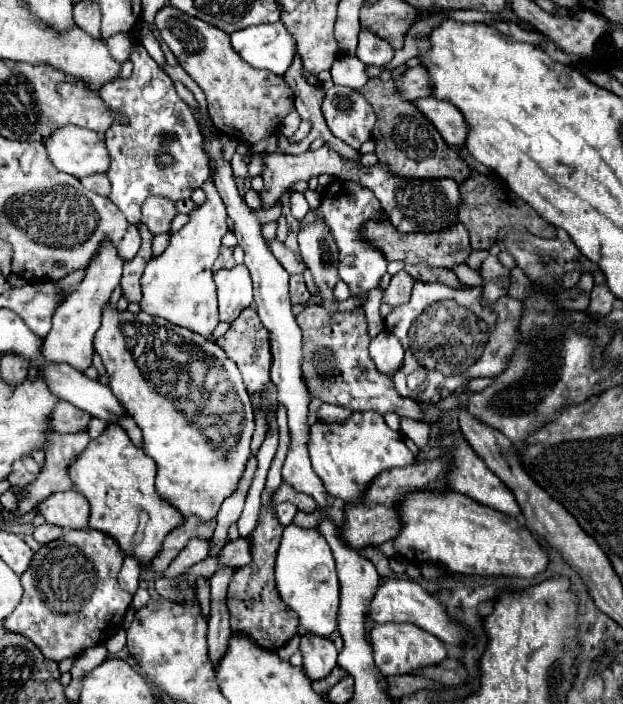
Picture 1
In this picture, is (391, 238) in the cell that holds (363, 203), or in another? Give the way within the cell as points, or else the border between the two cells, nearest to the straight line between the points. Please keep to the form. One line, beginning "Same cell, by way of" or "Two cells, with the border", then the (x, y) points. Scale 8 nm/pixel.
Two cells, with the border (378, 220), (371, 219), (364, 222), (361, 233), (372, 246), (375, 246), (382, 252), (387, 263)

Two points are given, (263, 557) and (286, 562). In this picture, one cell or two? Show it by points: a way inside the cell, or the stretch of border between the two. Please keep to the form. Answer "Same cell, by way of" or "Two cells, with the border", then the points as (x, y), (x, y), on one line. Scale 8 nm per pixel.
Two cells, with the border (283, 527), (282, 539), (279, 545), (279, 550), (275, 561), (275, 583), (280, 598), (298, 615), (300, 623), (299, 635)

